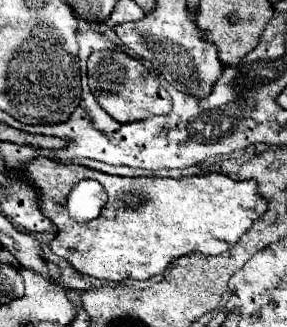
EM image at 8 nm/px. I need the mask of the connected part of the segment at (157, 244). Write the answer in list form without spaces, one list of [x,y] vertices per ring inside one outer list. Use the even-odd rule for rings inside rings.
[[[37,158],[35,162],[27,164],[23,170],[23,178],[43,190],[41,210],[51,222],[57,226],[57,236],[53,240],[53,254],[63,254],[63,258],[85,276],[93,276],[99,280],[113,280],[123,282],[127,278],[147,280],[155,274],[163,274],[171,260],[179,256],[187,256],[191,252],[203,254],[221,254],[235,246],[235,242],[251,228],[251,224],[263,216],[265,200],[257,192],[257,184],[253,180],[237,182],[225,174],[211,172],[207,176],[181,176],[177,178],[125,178],[125,176],[111,176],[87,166],[75,164],[61,164],[49,158]],[[83,178],[103,178],[103,186],[109,194],[109,200],[97,220],[91,222],[75,222],[67,216],[67,196],[71,186]]]

